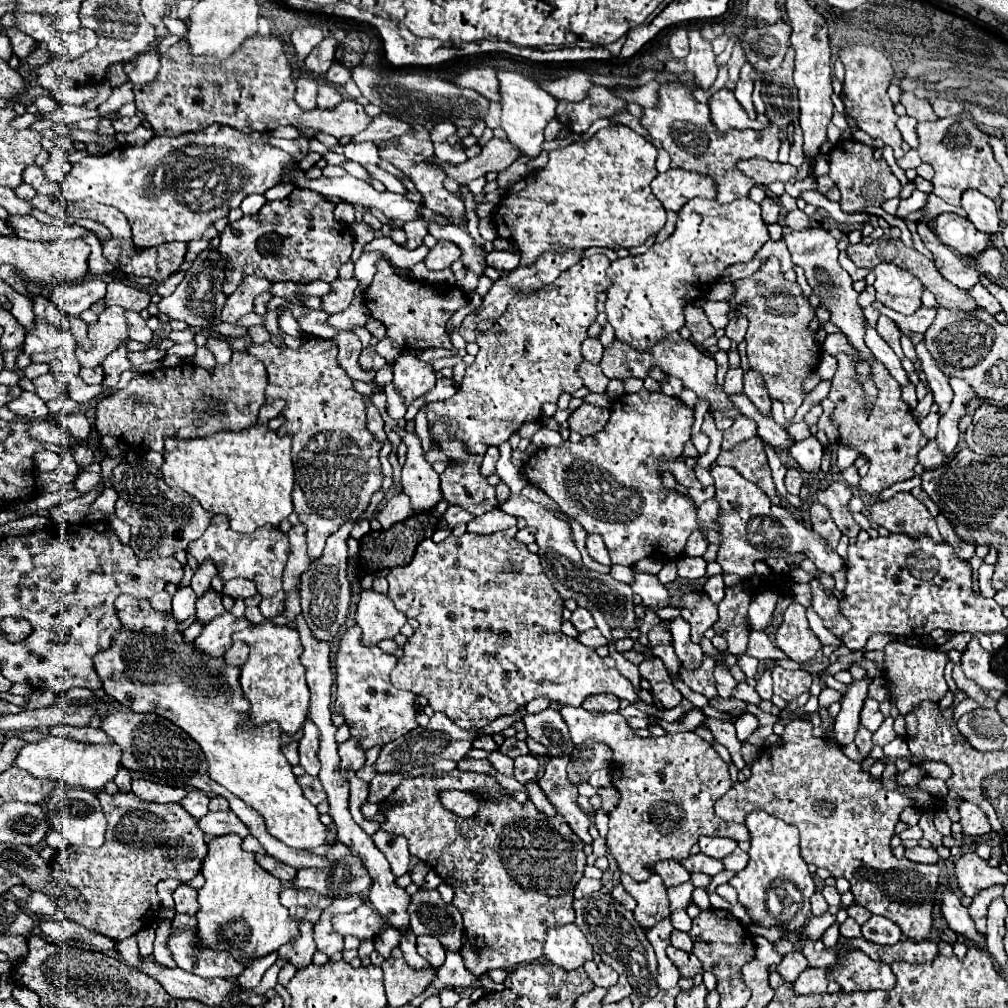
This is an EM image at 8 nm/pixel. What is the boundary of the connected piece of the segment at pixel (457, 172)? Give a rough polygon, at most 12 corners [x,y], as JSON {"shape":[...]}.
{"shape":[[492,138],[464,164],[438,162],[446,176],[468,184],[502,172],[522,154],[508,140]]}

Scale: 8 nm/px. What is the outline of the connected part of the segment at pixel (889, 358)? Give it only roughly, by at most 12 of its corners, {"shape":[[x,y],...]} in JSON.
{"shape":[[866,324],[864,340],[898,384],[910,382],[900,358]]}

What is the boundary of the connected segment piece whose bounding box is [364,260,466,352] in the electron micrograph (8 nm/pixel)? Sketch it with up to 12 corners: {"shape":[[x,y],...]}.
{"shape":[[388,262],[364,292],[402,350],[452,348],[456,286],[424,286]]}

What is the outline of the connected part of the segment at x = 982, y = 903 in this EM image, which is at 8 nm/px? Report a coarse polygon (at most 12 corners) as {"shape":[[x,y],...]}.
{"shape":[[1002,886],[978,892],[970,906],[976,930],[986,936],[990,900],[1002,896]]}

